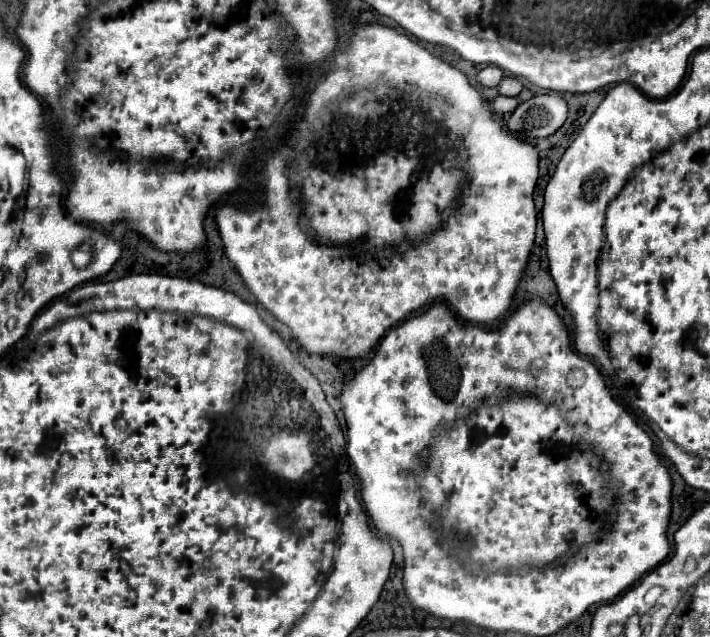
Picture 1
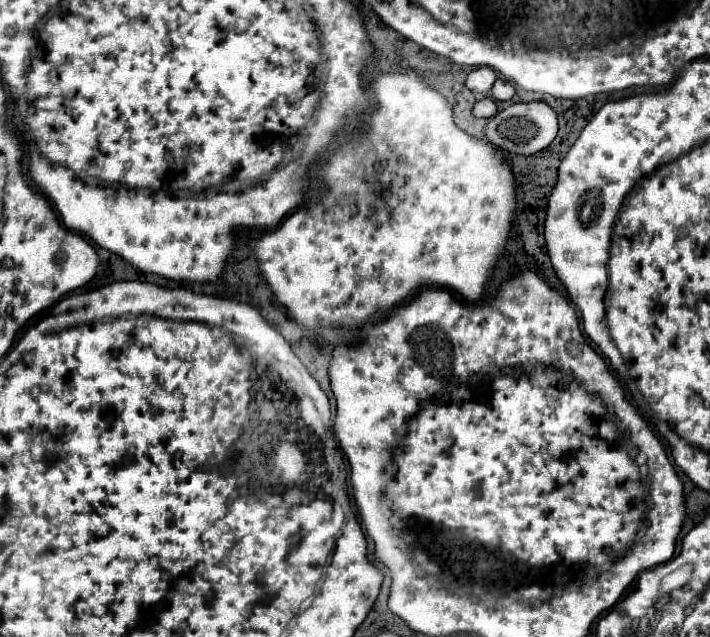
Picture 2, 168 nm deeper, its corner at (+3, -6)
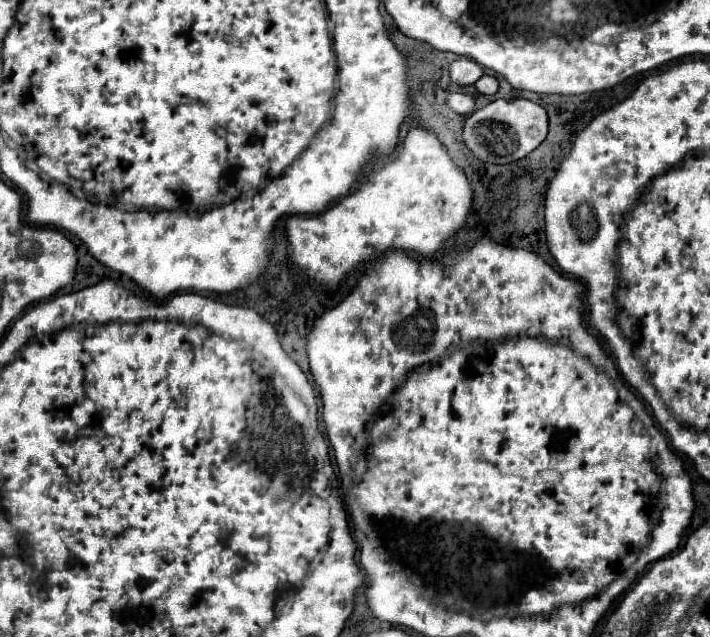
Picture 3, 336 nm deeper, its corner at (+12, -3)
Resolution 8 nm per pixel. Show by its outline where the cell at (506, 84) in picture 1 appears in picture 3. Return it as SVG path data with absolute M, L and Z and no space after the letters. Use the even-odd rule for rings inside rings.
M482 75L482 77L474 83L474 87L476 87L482 95L494 95L494 93L498 91L498 79L492 77L492 75Z

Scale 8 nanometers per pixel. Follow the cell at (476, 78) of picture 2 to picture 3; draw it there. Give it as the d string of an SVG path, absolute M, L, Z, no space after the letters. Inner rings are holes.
M466 57L452 61L448 71L450 71L450 79L458 85L474 85L484 75L484 69L476 61Z

